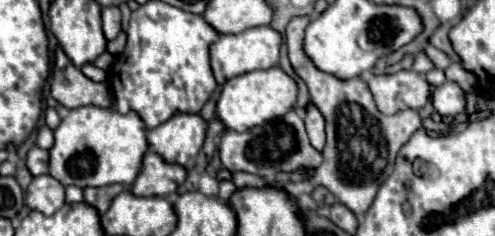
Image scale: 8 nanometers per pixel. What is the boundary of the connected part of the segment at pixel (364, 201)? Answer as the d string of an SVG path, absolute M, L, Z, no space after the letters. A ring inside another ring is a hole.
M308 16L292 18L286 28L286 44L292 66L296 68L298 76L306 82L314 106L322 112L326 120L328 138L322 150L324 162L316 170L310 184L328 188L346 208L350 208L358 218L362 218L364 212L368 212L368 208L372 206L378 188L392 174L398 150L410 140L414 132L424 128L422 118L416 110L404 110L392 116L384 116L378 112L366 82L362 82L360 78L338 80L330 74L316 70L302 52L302 38L308 22Z

